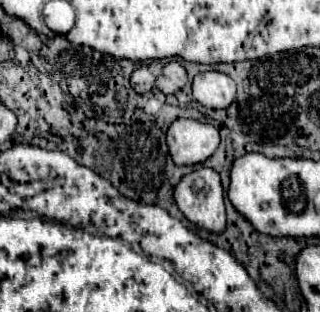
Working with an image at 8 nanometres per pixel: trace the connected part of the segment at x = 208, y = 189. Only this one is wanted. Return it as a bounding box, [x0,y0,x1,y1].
[174,168,226,234]

